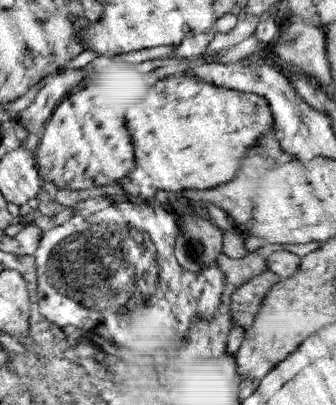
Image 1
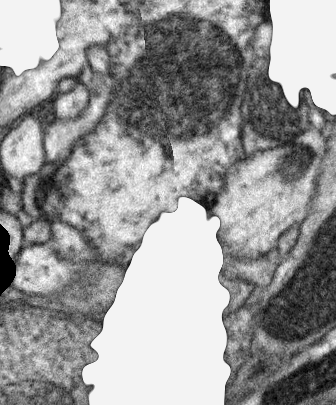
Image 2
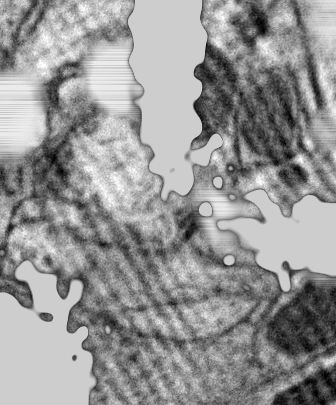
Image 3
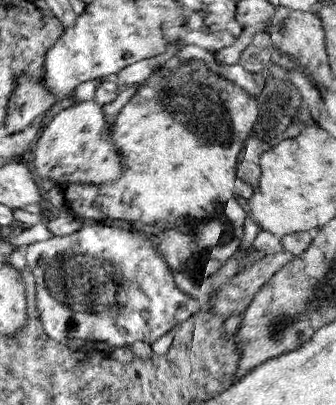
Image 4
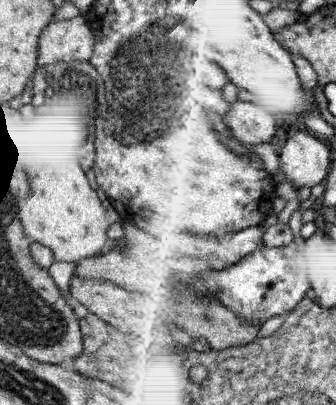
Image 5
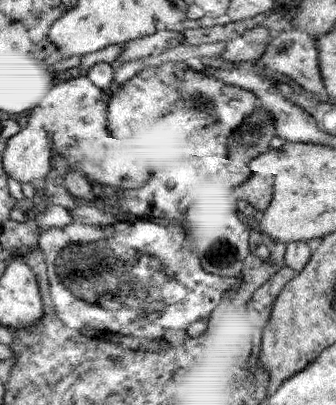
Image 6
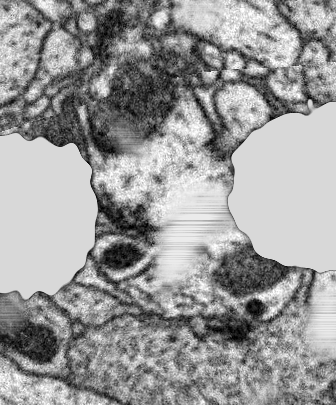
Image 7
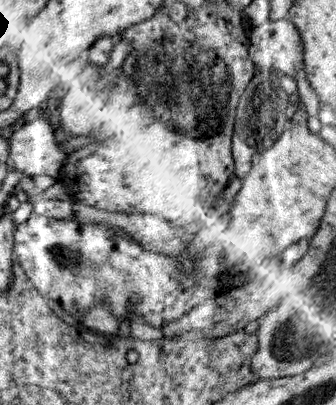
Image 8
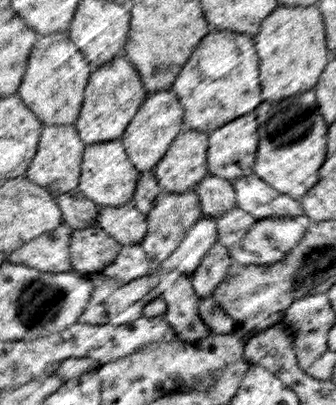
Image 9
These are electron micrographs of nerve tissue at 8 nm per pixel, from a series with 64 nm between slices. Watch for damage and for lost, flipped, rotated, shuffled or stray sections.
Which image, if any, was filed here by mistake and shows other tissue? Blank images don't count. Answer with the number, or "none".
9

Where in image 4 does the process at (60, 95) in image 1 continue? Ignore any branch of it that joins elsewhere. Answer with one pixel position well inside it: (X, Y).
(13, 147)

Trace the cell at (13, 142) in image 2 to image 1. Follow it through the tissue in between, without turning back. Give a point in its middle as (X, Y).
(19, 180)

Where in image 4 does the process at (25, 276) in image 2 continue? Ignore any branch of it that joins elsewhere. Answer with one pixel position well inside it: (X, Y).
(101, 283)

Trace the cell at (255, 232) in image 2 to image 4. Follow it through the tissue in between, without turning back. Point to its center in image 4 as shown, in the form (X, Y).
(302, 186)

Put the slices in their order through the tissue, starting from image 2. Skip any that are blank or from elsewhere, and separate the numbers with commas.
2, 3, 5, 8, 7, 4, 6, 1

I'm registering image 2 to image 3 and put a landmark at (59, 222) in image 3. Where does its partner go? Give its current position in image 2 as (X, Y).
(66, 244)

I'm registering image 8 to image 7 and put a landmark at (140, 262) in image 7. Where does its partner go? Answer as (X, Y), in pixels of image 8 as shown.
(199, 263)

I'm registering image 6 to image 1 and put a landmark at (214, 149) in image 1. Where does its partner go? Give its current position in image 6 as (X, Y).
(209, 139)

